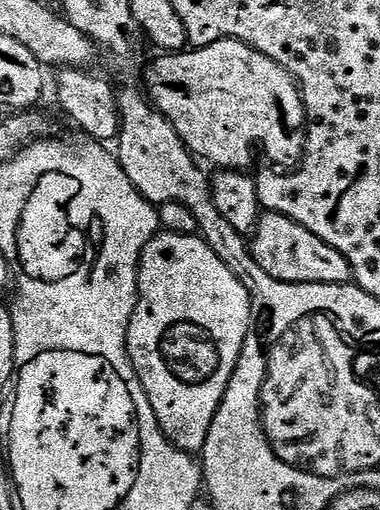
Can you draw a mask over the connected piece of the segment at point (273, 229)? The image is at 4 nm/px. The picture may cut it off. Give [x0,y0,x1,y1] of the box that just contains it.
[250,213,352,286]

